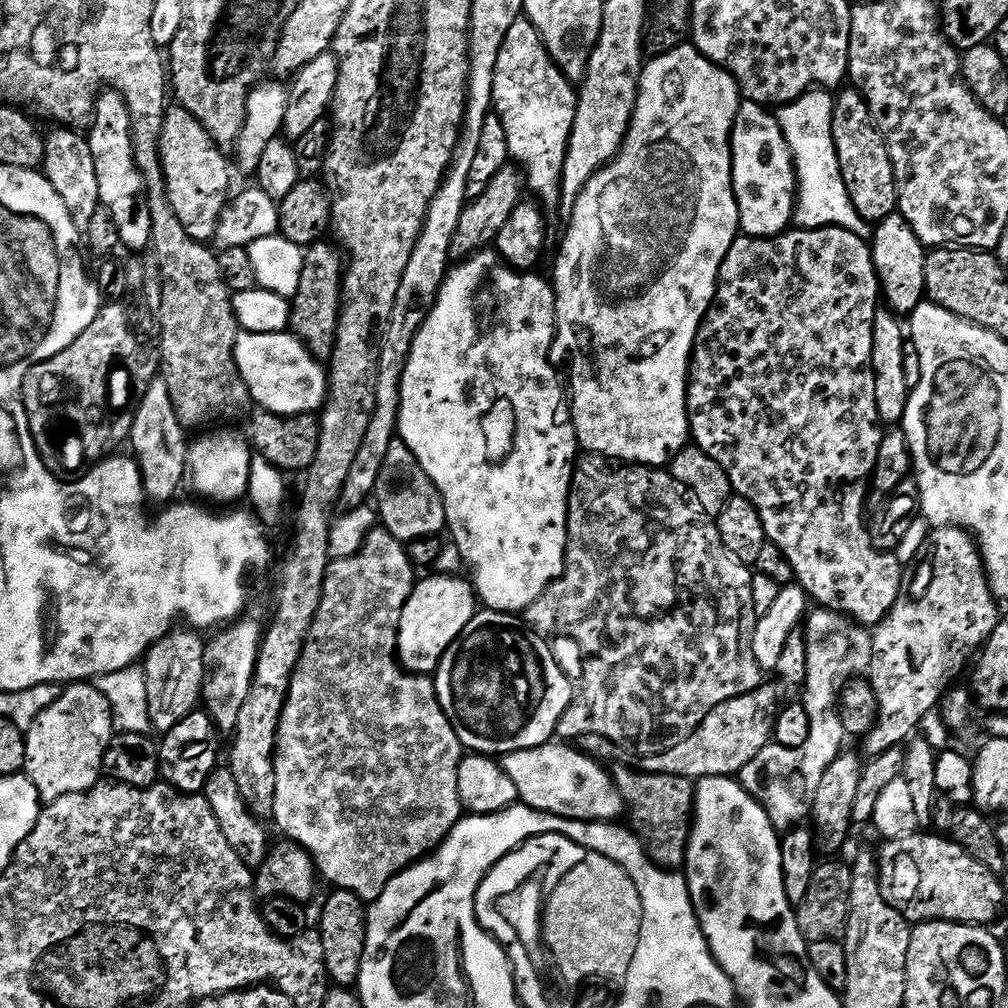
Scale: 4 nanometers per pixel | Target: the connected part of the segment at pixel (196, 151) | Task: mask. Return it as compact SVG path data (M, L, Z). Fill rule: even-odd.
M173 106L165 111L160 161L164 167L168 197L174 212L178 214L178 222L186 226L186 234L201 242L211 241L215 237L220 215L230 200L228 160L224 152L225 149L216 144L206 126L190 110Z

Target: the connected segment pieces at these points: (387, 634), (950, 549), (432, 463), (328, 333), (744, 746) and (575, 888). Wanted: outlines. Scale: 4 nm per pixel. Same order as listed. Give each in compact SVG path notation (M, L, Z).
M377 526L366 537L364 545L352 557L333 560L326 574L326 582L322 590L322 606L318 606L318 614L312 623L312 634L308 637L302 658L298 662L296 672L292 675L290 690L286 698L286 706L282 710L282 718L278 726L276 739L276 781L278 790L274 790L272 816L276 824L285 832L287 839L300 844L312 855L321 877L332 883L333 889L342 892L353 892L366 902L377 900L386 890L388 883L403 868L417 864L425 856L436 851L450 834L450 830L460 821L464 807L458 792L458 768L466 749L461 744L454 730L452 721L438 702L436 682L431 675L417 674L405 670L396 650L398 642L398 626L402 622L402 610L412 593L412 585L418 579L414 565L408 556L408 549L399 540L395 540L386 529Z
M933 527L928 535L927 556L928 564L932 567L932 581L928 589L917 600L908 594L900 595L886 619L874 628L872 640L876 657L870 669L870 683L878 698L880 714L875 728L862 740L863 751L868 751L869 757L880 756L886 750L901 747L913 735L911 732L945 699L953 683L952 678L967 662L968 655L983 649L992 637L993 630L1000 624L1001 605L988 584L988 573L984 571L984 562L980 559L979 544L967 529Z
M485 250L476 252L467 260L459 261L445 278L436 305L430 310L418 334L411 337L412 349L400 376L400 432L399 439L412 451L414 458L426 470L426 474L440 491L444 499L444 509L448 515L446 525L451 539L456 541L461 551L463 563L473 568L470 579L475 587L479 603L493 612L523 613L548 589L555 580L561 579L566 567L568 551L568 494L572 491L572 474L578 459L578 441L572 425L570 396L565 381L560 380L548 355L556 344L556 289L532 270L517 270L505 264L499 252Z
M315 243L305 251L302 282L298 282L298 290L290 300L291 331L317 358L328 358L332 355L336 331L340 325L340 302L344 295L346 264L342 259L341 249L335 243L332 244Z
M761 683L759 688L750 690L750 694L742 694L714 706L714 710L702 718L699 726L685 740L678 742L678 746L652 750L641 755L644 757L638 763L639 771L674 774L693 782L706 776L739 777L746 762L752 762L758 750L773 743L777 716L782 709L782 701L776 693L777 685L773 684Z
M597 852L591 853L584 862L574 866L557 888L546 899L542 911L542 938L548 943L550 951L556 955L556 964L560 967L560 976L568 984L592 982L599 978L604 982L615 981L627 974L630 962L640 941L640 931L644 925L642 898L635 882L626 874L618 862L606 858Z

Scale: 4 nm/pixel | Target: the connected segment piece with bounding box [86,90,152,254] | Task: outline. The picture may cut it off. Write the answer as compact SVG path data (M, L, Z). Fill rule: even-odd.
M105 90L100 93L86 135L90 154L94 154L101 205L108 208L110 214L114 214L121 245L125 249L128 247L129 253L143 253L152 242L152 214L146 190L146 178L136 161L132 115L123 94L115 90Z

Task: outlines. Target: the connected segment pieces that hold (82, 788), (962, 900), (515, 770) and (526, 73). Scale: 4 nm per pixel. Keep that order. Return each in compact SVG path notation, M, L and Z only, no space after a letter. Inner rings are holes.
M73 682L26 730L24 772L38 786L41 801L51 802L66 794L89 792L101 783L104 755L114 735L110 702L92 682Z
M917 830L911 836L898 836L887 841L888 844L884 849L879 849L878 863L880 866L880 889L882 890L886 902L890 902L890 906L900 909L904 914L904 919L909 922L927 922L929 920L949 920L955 924L978 924L981 926L992 926L992 923L1000 916L1000 911L1004 908L1004 884L1000 881L1001 877L997 873L991 872L986 866L982 866L982 862L978 862L978 858L974 858L968 853L961 844L957 844L955 839L946 837L944 834L936 834L940 836L931 836L928 830Z
M549 742L530 750L508 752L502 763L514 786L518 786L519 803L527 804L529 808L567 820L616 822L625 815L624 796L613 773L571 743Z
M527 18L516 20L514 26L510 26L510 34L506 34L506 42L502 42L502 54L498 54L492 107L495 115L502 118L502 126L506 126L509 157L524 169L527 191L540 196L536 198L548 210L561 203L560 179L564 177L564 159L568 153L570 134L574 130L577 99L578 92L573 81L552 61L538 30Z

